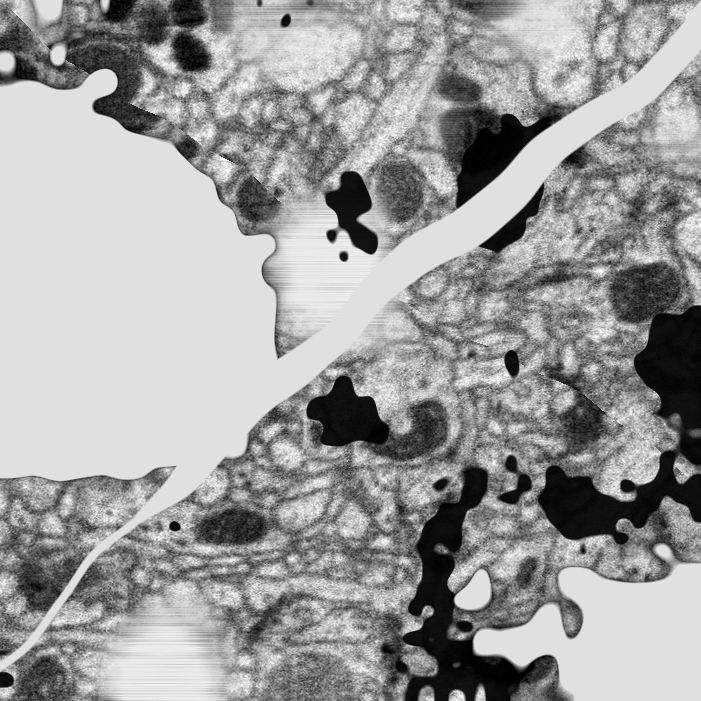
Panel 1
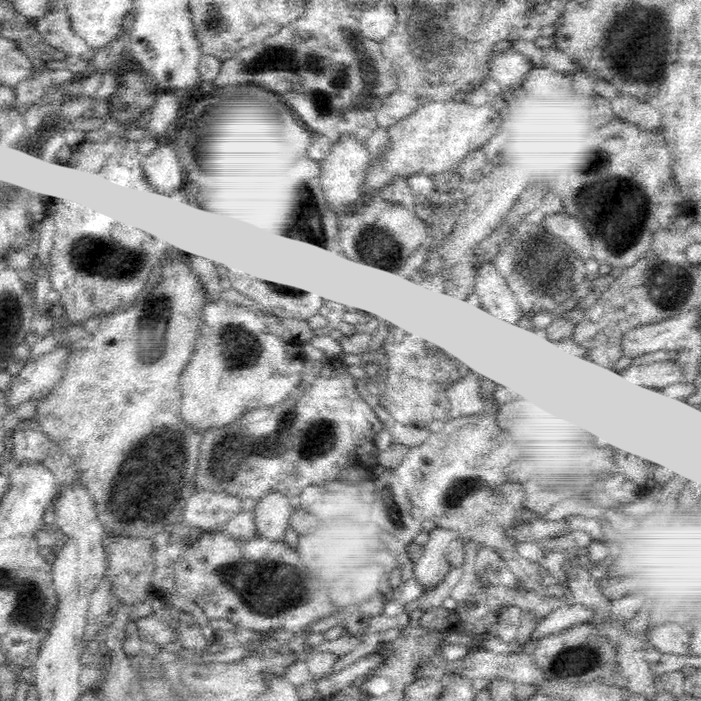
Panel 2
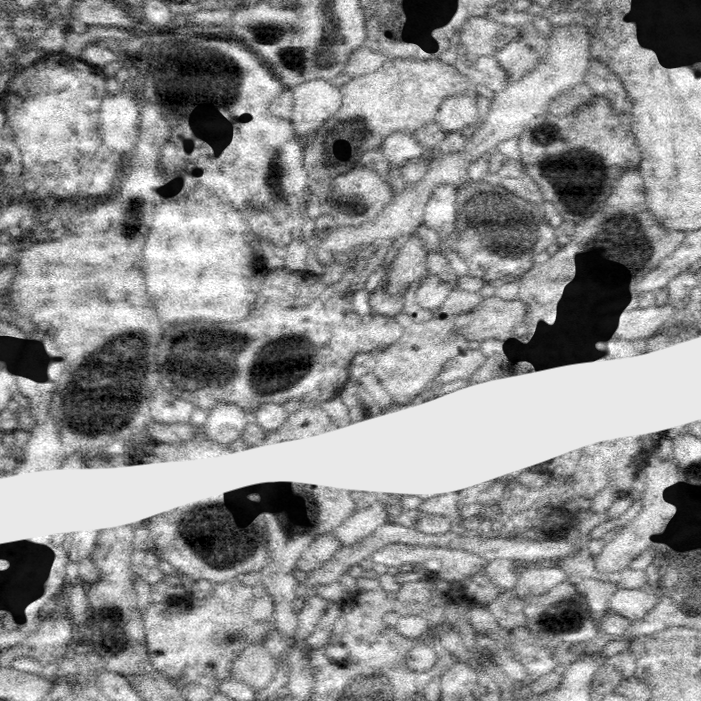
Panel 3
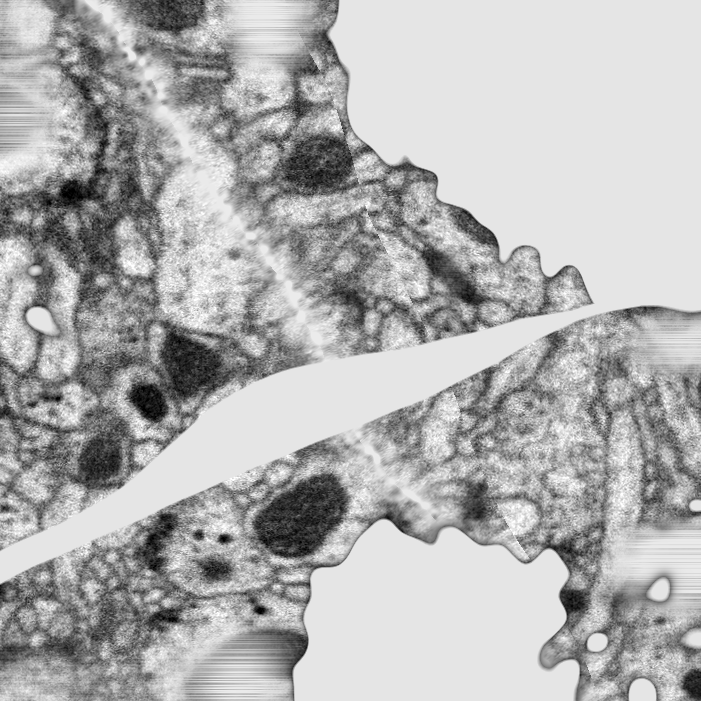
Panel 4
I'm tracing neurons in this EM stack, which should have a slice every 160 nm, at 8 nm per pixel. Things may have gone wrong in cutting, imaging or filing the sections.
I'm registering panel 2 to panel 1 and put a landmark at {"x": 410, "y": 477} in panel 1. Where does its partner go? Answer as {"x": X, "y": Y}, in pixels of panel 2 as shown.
{"x": 479, "y": 551}

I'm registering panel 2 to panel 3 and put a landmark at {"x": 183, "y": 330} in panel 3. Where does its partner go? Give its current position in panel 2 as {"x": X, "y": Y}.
{"x": 219, "y": 415}

